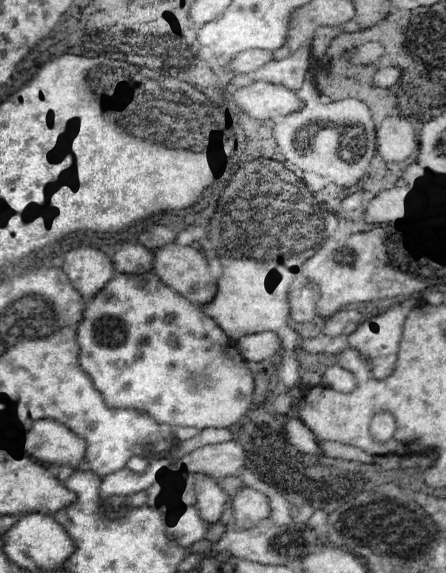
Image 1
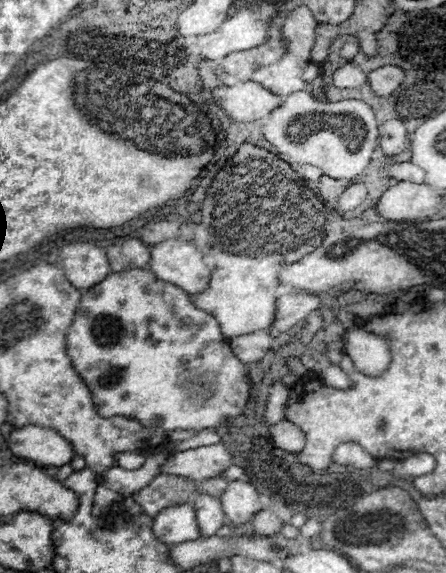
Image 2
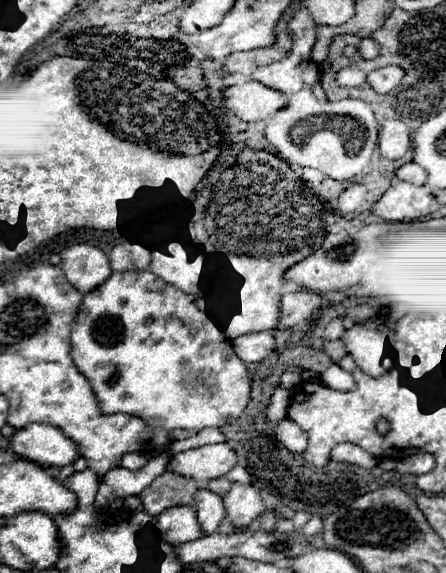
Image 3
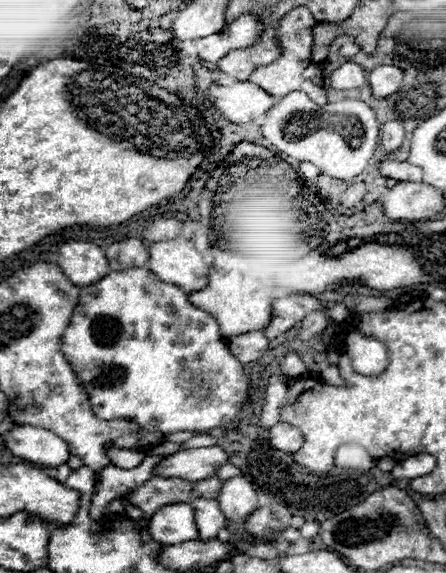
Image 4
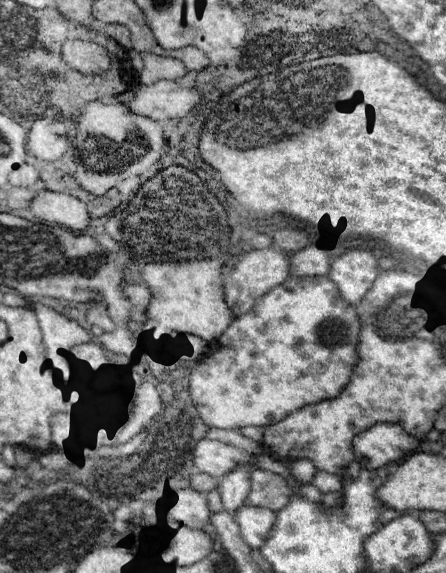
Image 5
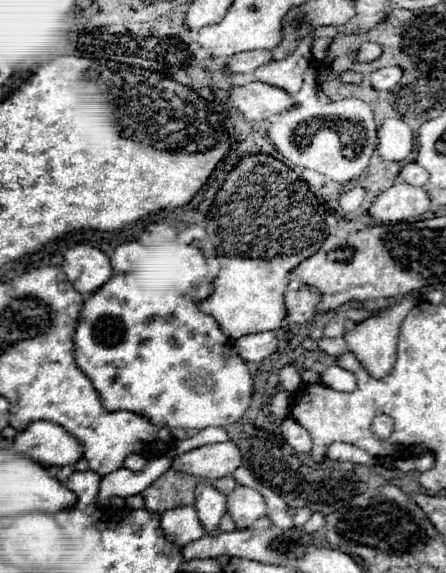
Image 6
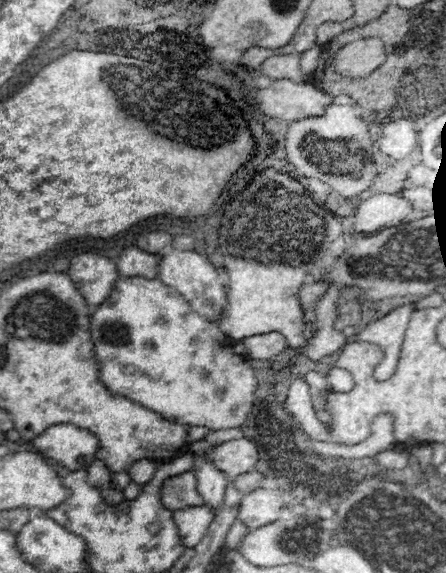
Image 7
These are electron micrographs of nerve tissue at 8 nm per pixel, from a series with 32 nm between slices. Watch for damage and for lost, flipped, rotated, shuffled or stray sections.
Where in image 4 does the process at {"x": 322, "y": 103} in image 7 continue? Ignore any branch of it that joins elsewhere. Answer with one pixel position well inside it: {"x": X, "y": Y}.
{"x": 243, "y": 103}

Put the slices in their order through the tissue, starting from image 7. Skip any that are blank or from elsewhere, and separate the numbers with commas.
7, 5, 1, 6, 3, 2, 4

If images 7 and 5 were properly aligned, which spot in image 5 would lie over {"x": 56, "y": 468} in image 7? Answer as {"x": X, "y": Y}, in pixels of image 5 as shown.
{"x": 389, "y": 468}

